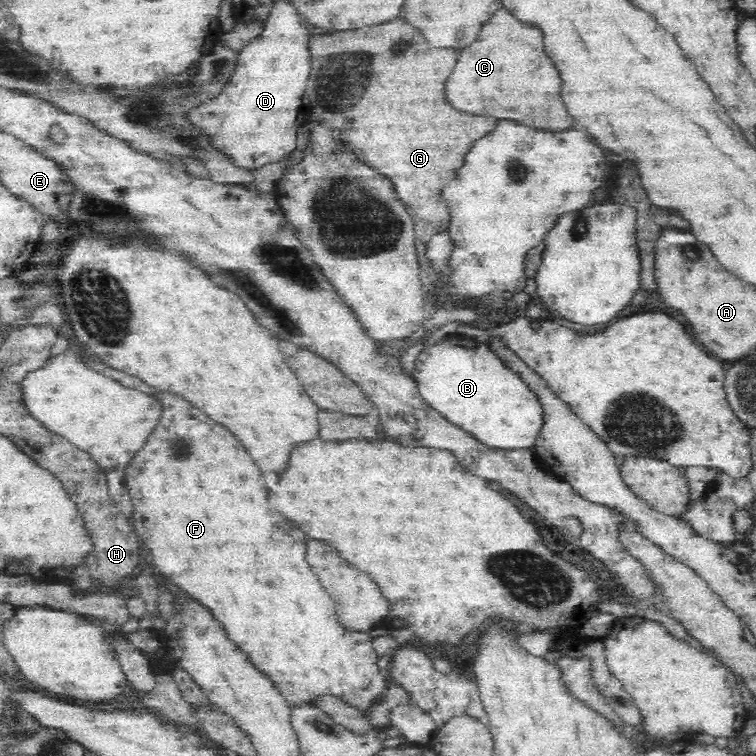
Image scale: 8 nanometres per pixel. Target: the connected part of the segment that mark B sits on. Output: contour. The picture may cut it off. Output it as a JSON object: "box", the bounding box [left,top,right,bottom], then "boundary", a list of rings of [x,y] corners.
{"box":[411,332,543,451],"boundary":[[[457,332],[452,333],[442,342],[423,349],[416,359],[411,377],[428,406],[480,443],[507,451],[530,449],[534,446],[543,423],[542,407],[527,385],[514,371],[506,367],[488,348],[486,342],[474,342],[472,338],[460,338]]]}

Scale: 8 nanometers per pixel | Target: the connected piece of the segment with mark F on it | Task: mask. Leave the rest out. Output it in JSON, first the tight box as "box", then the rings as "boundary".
{"box":[125,392,391,713],"boundary":[[[170,392],[162,394],[162,396],[164,396],[160,400],[162,406],[164,406],[162,422],[154,430],[154,436],[150,436],[150,442],[146,442],[146,446],[136,454],[136,458],[130,462],[130,466],[125,470],[125,482],[129,495],[132,496],[132,502],[134,502],[130,523],[137,536],[140,536],[139,540],[142,540],[144,546],[148,546],[152,550],[154,564],[172,582],[176,582],[178,586],[186,588],[184,592],[188,592],[190,596],[198,598],[200,602],[204,602],[214,612],[216,620],[222,622],[226,634],[230,636],[230,641],[237,645],[250,659],[250,662],[275,684],[275,687],[284,695],[288,705],[300,706],[303,704],[316,706],[314,703],[321,699],[322,696],[336,696],[344,700],[344,703],[348,704],[348,706],[365,713],[371,707],[377,706],[391,681],[388,671],[386,673],[380,671],[378,666],[378,658],[380,656],[378,656],[372,645],[373,638],[366,632],[358,634],[354,630],[344,630],[338,624],[334,600],[330,598],[330,594],[324,590],[324,586],[320,584],[316,574],[312,574],[312,570],[308,568],[308,562],[304,560],[304,554],[306,554],[306,538],[304,538],[304,534],[290,520],[286,520],[286,518],[272,518],[276,512],[272,510],[272,506],[268,502],[268,487],[264,484],[264,478],[262,478],[263,471],[254,464],[254,458],[250,456],[250,452],[246,452],[244,446],[224,426],[220,426],[214,420],[210,420],[206,414],[202,414],[192,404],[176,398]]]}

